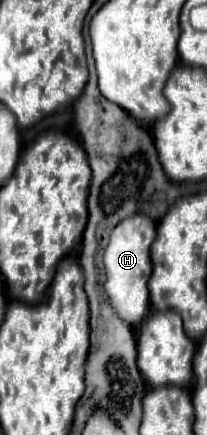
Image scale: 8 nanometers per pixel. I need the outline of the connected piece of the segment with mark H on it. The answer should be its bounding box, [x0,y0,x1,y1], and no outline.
[104,213,156,329]

